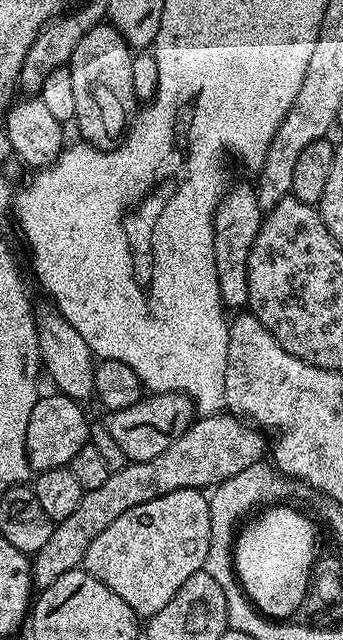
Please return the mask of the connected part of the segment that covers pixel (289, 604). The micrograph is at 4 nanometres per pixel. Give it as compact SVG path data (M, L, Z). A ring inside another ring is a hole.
M292 506L266 507L257 518L250 528L242 527L236 537L237 578L241 582L244 595L253 599L253 604L262 612L262 617L292 617L289 615L300 610L301 603L304 600L306 603L311 592L318 529L306 513Z

